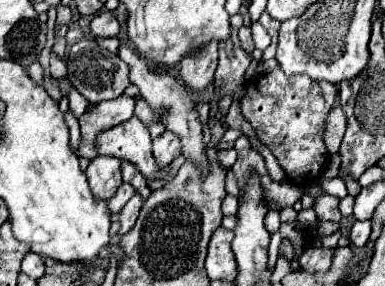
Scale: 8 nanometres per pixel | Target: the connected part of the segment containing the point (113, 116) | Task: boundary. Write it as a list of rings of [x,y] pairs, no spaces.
[[[122,94],[114,100],[100,102],[92,110],[84,112],[84,116],[80,118],[82,144],[78,148],[78,154],[86,160],[94,160],[96,158],[96,150],[94,150],[96,134],[102,132],[104,128],[112,128],[112,126],[132,118],[134,106],[136,106],[136,100],[132,96]]]

